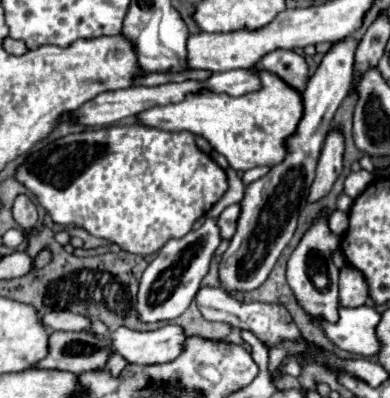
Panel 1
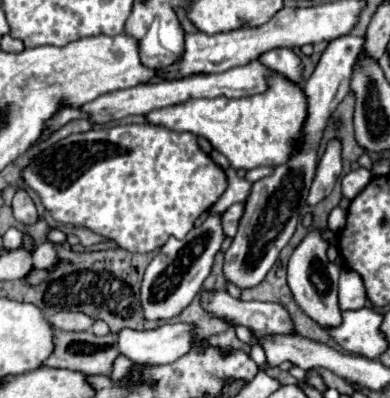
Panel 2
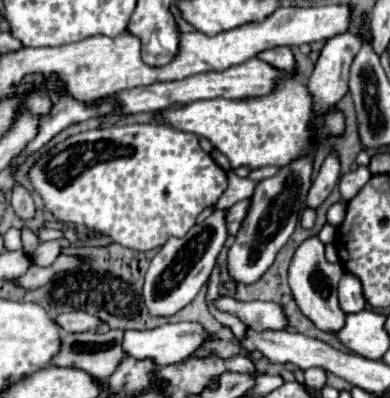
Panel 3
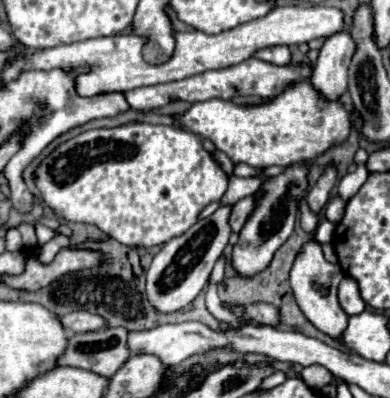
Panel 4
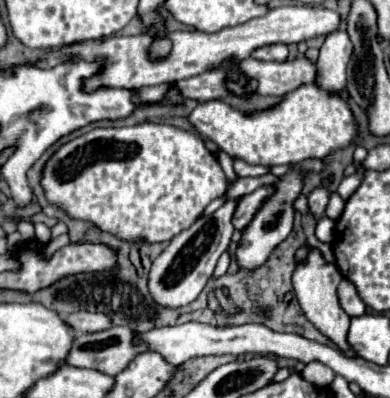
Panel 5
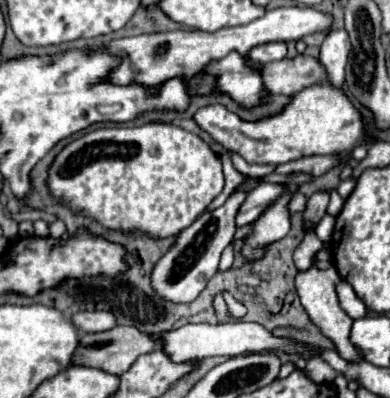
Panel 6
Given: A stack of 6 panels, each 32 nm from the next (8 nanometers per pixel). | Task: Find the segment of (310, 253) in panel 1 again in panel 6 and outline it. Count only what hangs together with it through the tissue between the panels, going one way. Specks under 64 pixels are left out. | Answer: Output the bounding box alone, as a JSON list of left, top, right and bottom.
[296,262,362,360]

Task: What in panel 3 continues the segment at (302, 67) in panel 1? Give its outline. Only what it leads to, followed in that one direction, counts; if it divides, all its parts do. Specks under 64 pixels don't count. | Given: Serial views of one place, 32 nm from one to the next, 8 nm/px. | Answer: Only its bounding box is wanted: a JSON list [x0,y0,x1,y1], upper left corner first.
[256,48,296,74]

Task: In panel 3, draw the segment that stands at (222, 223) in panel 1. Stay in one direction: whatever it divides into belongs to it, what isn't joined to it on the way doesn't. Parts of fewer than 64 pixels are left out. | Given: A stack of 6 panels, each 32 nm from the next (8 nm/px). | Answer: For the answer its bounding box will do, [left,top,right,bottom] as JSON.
[226,200,250,236]

